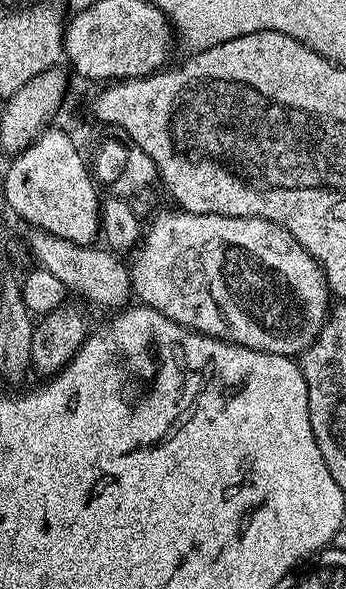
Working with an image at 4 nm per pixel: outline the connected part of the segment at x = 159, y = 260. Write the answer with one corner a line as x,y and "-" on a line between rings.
174,211
175,213
156,212
150,218
145,232
141,238
141,244
134,250
133,258
135,262
130,262
129,270
131,273
132,294
142,304
157,310
161,315
173,319
173,323
184,325
194,333
201,333
205,337
218,337
220,341
227,341
231,345
249,347
253,351
262,353
272,353
282,357
298,358
315,342
315,336
321,331
321,327
326,323
329,316
329,290
327,279
323,276
318,264
311,256
277,223
273,223
264,217
230,217
229,215
201,215
200,213
185,213

